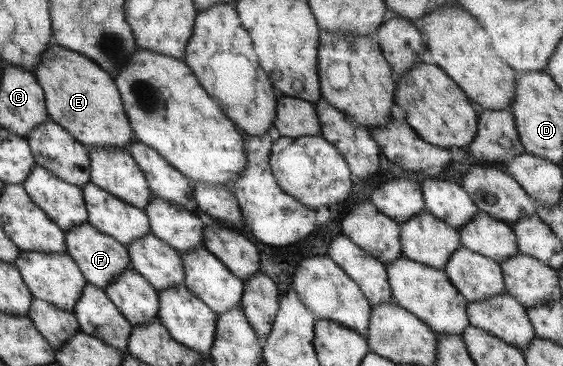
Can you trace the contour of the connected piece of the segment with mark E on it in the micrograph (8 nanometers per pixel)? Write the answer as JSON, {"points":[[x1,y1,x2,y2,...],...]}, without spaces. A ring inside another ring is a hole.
{"points":[[51,42,33,75,43,90,48,120,65,129,87,150,100,147,127,149,133,133,110,74,91,60]]}

